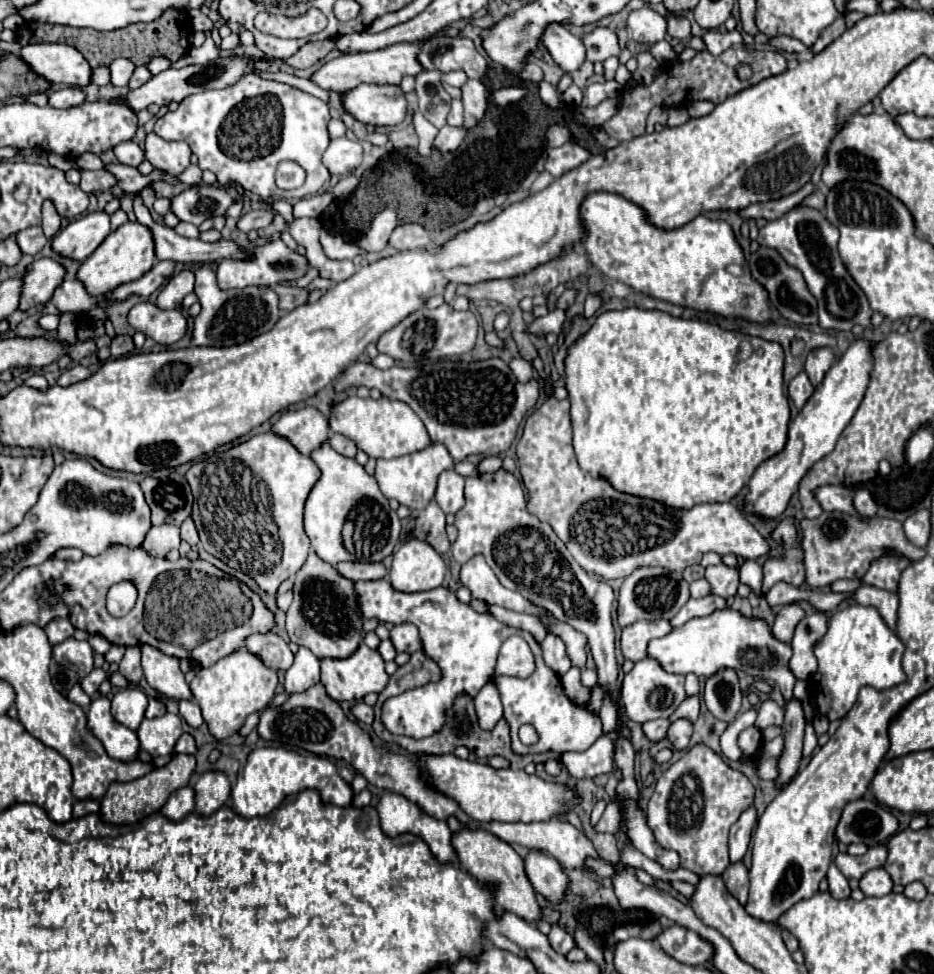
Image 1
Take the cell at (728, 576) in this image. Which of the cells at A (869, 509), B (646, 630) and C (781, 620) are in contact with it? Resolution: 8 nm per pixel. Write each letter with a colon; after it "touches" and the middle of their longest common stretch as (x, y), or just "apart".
A: apart
B: apart
C: apart

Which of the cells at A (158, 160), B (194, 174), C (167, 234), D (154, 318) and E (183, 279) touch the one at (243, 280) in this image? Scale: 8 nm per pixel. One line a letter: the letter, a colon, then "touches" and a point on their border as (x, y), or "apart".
A: apart
B: apart
C: touches (239, 259)
D: apart
E: apart

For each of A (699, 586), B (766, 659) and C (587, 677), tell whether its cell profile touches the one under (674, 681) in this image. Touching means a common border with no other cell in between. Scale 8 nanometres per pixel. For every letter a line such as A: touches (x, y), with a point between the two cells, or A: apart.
A: apart
B: touches (663, 667)
C: apart

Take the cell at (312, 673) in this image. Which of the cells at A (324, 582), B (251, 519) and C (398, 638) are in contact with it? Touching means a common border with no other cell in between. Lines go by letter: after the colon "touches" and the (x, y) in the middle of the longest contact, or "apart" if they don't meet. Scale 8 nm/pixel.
A: touches (311, 651)
B: apart
C: apart

